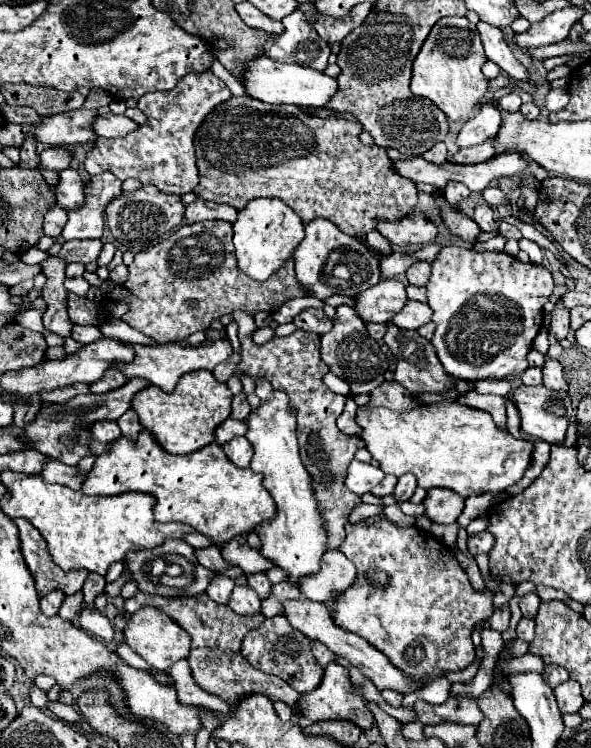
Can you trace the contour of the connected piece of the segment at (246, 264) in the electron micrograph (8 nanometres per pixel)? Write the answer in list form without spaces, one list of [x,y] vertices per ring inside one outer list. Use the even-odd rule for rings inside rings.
[[[267,197],[251,199],[243,209],[237,211],[237,219],[233,221],[233,243],[235,243],[235,255],[237,255],[239,269],[255,281],[265,281],[269,275],[273,275],[285,263],[285,259],[289,255],[293,255],[293,251],[301,243],[303,235],[305,235],[305,231],[303,231],[303,223],[301,223],[299,215],[293,213],[281,199],[267,199]]]

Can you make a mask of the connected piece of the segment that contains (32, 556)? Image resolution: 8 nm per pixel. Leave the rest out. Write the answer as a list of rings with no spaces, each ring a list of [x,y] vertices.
[[[15,519],[15,525],[19,527],[21,555],[23,555],[23,561],[25,561],[27,569],[35,581],[39,597],[43,597],[55,589],[63,591],[65,595],[77,593],[83,587],[89,571],[85,571],[85,569],[79,569],[79,571],[59,569],[51,561],[45,539],[41,537],[41,533],[25,519]]]

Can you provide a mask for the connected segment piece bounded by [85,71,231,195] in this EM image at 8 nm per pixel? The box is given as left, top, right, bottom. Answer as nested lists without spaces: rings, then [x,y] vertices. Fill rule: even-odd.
[[[211,71],[185,75],[173,91],[143,95],[137,107],[145,113],[147,121],[125,137],[97,139],[95,147],[87,153],[85,171],[89,175],[111,171],[121,181],[133,177],[139,179],[143,185],[155,185],[157,189],[173,195],[185,195],[193,191],[199,181],[193,135],[201,125],[201,119],[205,119],[205,115],[217,103],[223,103],[229,97],[231,91],[227,89],[227,85]]]

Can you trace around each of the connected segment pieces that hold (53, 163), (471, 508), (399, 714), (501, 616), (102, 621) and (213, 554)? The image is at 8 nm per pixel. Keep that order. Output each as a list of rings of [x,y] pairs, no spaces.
[[[53,147],[53,149],[45,149],[41,153],[41,169],[55,169],[55,171],[63,171],[69,167],[73,159],[73,153],[63,149],[63,147]]]
[[[481,493],[481,495],[471,495],[465,499],[465,509],[463,515],[457,519],[457,523],[465,529],[469,525],[469,521],[485,515],[491,507],[491,503],[495,501],[497,493]]]
[[[385,701],[385,707],[381,707],[387,715],[391,715],[391,717],[395,717],[397,721],[403,721],[403,723],[409,723],[409,719],[413,719],[413,709],[409,711],[409,709],[403,709],[403,707],[391,707],[387,701]]]
[[[503,605],[503,607],[499,607],[499,609],[493,611],[493,615],[489,617],[489,625],[491,625],[491,629],[503,633],[509,627],[509,619],[511,619],[509,605]]]
[[[85,607],[81,613],[79,613],[79,627],[91,635],[97,635],[101,637],[103,641],[113,641],[115,633],[113,633],[113,623],[101,615],[101,613],[93,613],[95,609],[91,607]]]
[[[211,545],[211,547],[205,547],[205,549],[195,549],[195,557],[197,557],[197,563],[201,563],[203,567],[207,567],[209,571],[217,571],[217,573],[223,573],[229,565],[225,563],[225,559],[221,559],[221,547],[217,545]]]

